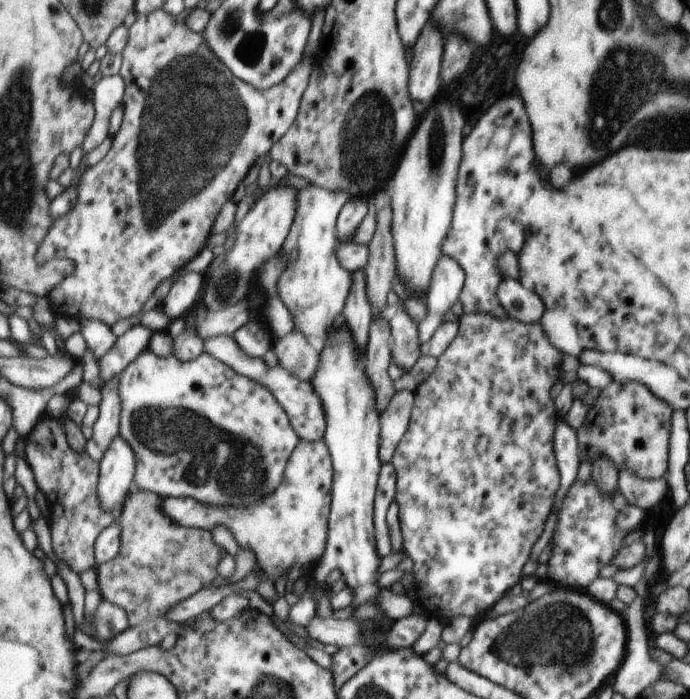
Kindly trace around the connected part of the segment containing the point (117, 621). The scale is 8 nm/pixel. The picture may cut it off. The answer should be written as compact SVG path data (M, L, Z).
M104 599L93 614L92 624L93 622L99 630L99 634L95 634L93 640L97 640L99 643L113 640L119 633L132 625L129 612L123 606Z

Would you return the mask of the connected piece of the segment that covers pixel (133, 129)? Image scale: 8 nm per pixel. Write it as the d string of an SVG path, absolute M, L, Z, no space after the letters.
M157 10L153 14L137 13L135 21L129 26L129 42L123 50L123 66L120 75L125 80L125 94L123 96L124 114L119 131L113 136L112 145L107 154L95 165L85 170L79 182L79 202L75 208L63 216L55 219L53 226L49 228L48 236L41 244L37 252L37 262L45 264L53 259L71 259L76 263L75 272L65 278L60 285L57 285L49 294L50 305L53 312L78 318L80 321L101 320L107 326L117 324L119 320L129 320L137 316L147 300L153 296L157 286L168 278L173 278L181 268L185 268L207 244L207 238L211 236L213 224L227 202L233 200L233 194L241 190L241 182L249 174L251 167L257 164L259 158L264 159L265 154L272 145L283 136L283 133L296 120L300 108L300 101L303 100L304 90L308 86L309 72L312 70L311 60L301 57L297 68L283 82L272 86L267 90L259 90L252 84L238 79L233 71L221 60L217 54L213 54L203 33L189 30L187 22L177 20L177 16Z

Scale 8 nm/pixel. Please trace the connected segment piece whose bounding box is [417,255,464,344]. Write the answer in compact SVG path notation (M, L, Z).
M442 256L432 270L431 285L425 295L427 314L417 324L419 344L425 344L441 326L445 314L458 300L463 280L464 272L459 264L450 256Z

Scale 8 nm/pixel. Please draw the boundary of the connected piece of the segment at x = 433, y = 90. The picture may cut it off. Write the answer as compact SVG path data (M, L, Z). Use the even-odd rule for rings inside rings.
M425 25L412 48L412 70L409 94L413 102L431 104L437 94L439 62L441 62L441 36L431 26Z

